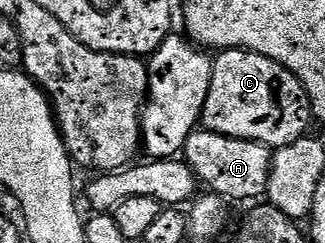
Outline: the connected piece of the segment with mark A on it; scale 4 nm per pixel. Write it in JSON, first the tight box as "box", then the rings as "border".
{"box":[184,130,272,202],"border":[[[195,130],[186,143],[184,161],[197,179],[203,185],[206,183],[210,187],[209,191],[213,195],[222,197],[223,201],[254,202],[266,196],[266,187],[270,181],[272,152],[265,144],[257,144],[251,140],[233,140],[224,134]]]}

